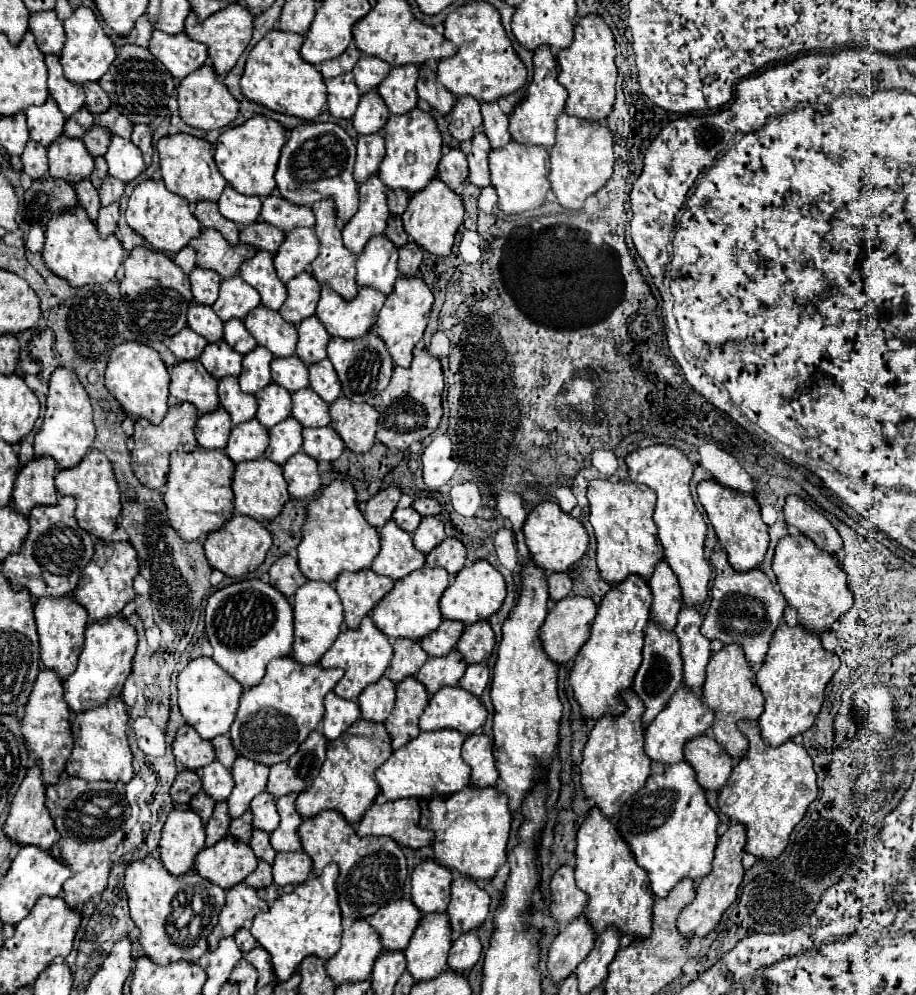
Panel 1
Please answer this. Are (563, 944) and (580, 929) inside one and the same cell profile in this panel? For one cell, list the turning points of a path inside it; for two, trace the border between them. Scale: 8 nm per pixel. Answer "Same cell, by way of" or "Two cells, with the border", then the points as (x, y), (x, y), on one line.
Same cell, by way of (568, 934)

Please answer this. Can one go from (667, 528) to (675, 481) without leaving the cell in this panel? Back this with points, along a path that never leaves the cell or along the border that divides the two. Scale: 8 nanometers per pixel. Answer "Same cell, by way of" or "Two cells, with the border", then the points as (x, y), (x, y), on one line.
Same cell, by way of (668, 515)

